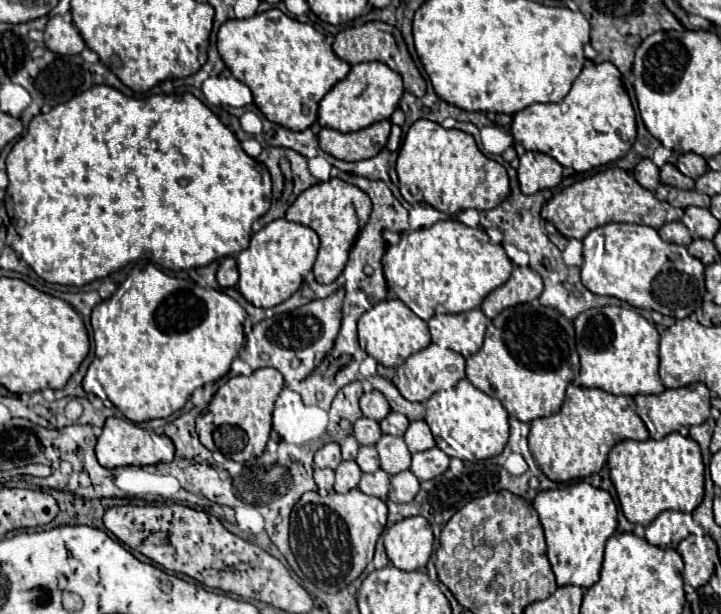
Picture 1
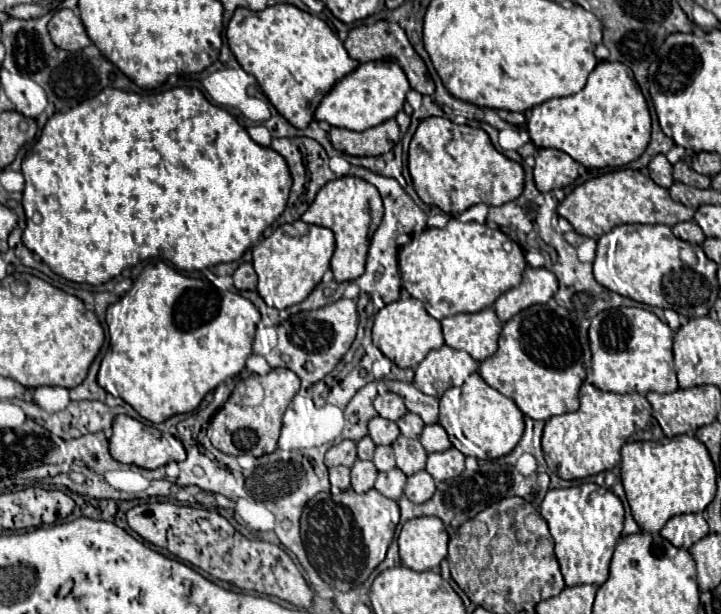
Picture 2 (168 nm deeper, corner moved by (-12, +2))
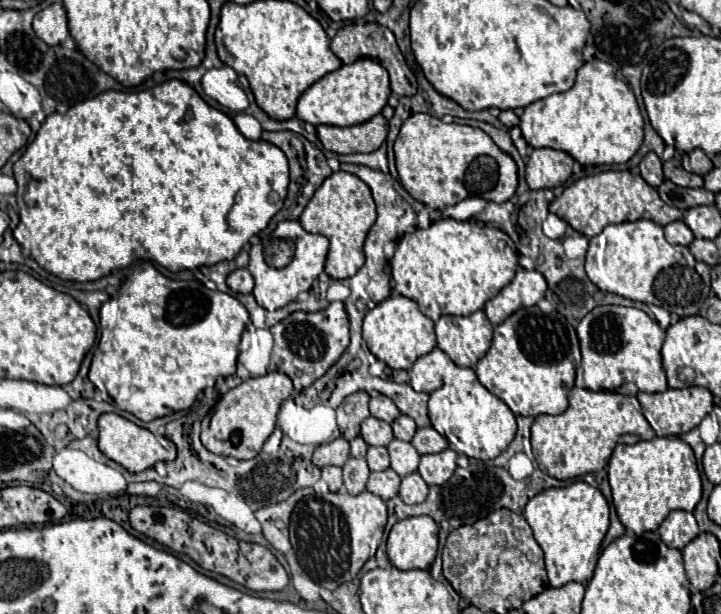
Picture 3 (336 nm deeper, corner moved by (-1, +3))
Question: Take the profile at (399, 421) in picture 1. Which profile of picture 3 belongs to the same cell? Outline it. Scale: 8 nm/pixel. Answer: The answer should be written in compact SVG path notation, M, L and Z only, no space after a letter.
M401 414L401 416L393 422L393 434L395 434L395 438L399 438L399 440L411 442L415 430L417 430L417 426L415 426L413 418L409 418L409 416L405 416L405 414Z

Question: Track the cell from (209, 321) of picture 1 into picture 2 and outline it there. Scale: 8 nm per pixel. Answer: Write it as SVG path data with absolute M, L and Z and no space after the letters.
M152 261L144 267L144 271L140 273L133 285L132 289L120 297L114 305L108 307L106 311L106 323L108 323L108 331L110 336L109 349L101 361L100 368L97 375L98 384L104 388L108 393L117 397L121 397L132 405L144 419L148 419L150 423L162 423L166 421L168 417L172 415L178 415L178 413L190 413L194 411L200 401L204 399L206 393L214 391L222 381L226 381L228 377L236 377L240 375L240 371L244 369L246 365L246 359L250 355L250 347L252 347L252 339L254 339L254 331L256 331L256 323L260 321L260 313L258 309L248 301L244 299L242 295L236 295L232 291L220 291L216 289L210 281L206 279L192 279L192 277L186 277L186 275L180 275L178 271L174 271L172 267L168 267L164 261Z

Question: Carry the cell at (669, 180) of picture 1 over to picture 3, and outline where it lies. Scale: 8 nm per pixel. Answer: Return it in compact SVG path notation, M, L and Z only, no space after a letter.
M673 160L669 162L663 162L663 172L665 172L665 178L671 180L673 184L677 186L689 186L689 188L699 188L703 186L703 178L699 174L693 174L693 172L685 172L681 166L677 166Z

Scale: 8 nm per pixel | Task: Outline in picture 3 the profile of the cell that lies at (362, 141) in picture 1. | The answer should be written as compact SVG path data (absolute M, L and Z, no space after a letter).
M383 114L373 116L371 120L339 128L339 126L317 126L317 136L325 150L337 154L353 154L353 152L373 152L387 138L387 120Z

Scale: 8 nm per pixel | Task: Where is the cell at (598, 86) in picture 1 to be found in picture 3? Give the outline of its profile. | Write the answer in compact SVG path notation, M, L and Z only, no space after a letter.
M601 60L585 62L577 70L577 80L571 90L529 104L521 114L519 128L533 148L563 150L583 166L623 164L643 142L643 116L631 86L611 64Z

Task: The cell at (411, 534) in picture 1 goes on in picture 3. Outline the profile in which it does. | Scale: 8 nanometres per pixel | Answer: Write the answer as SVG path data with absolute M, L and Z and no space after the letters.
M429 516L399 520L387 538L387 554L399 570L429 570L437 556L439 526Z

